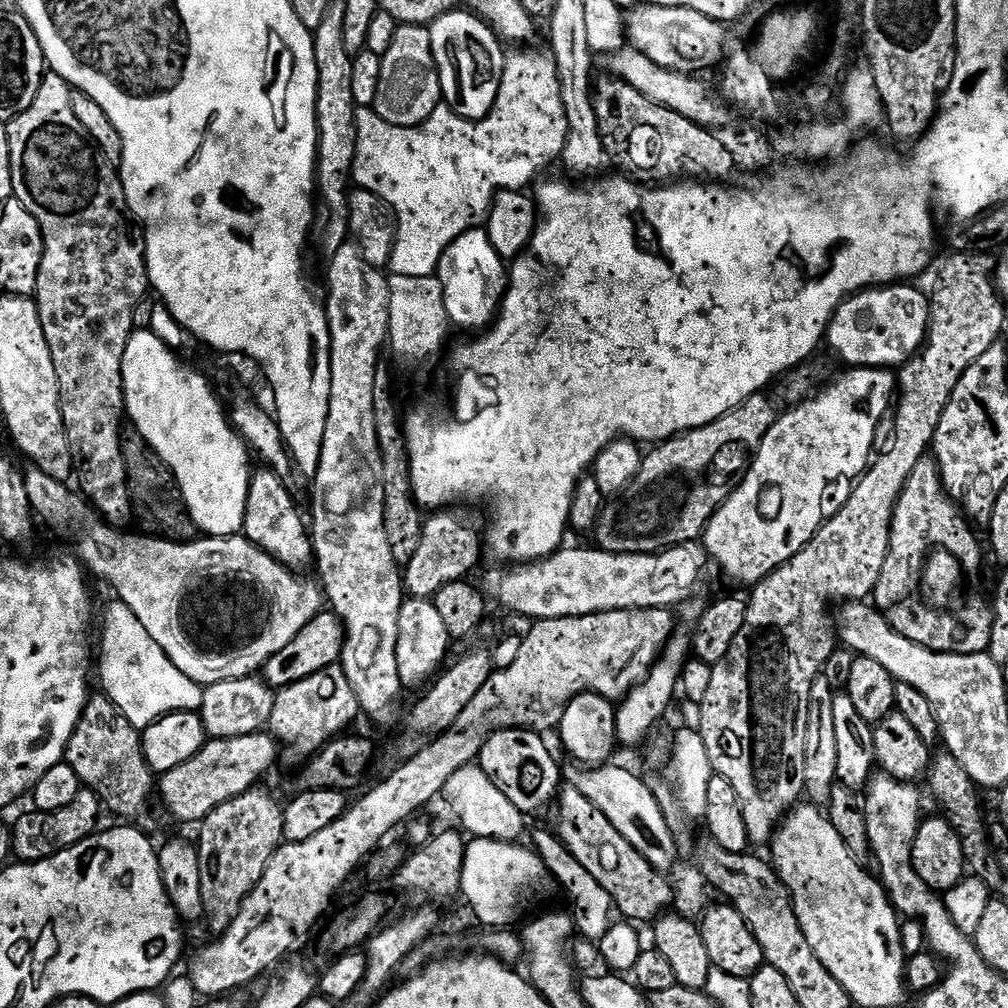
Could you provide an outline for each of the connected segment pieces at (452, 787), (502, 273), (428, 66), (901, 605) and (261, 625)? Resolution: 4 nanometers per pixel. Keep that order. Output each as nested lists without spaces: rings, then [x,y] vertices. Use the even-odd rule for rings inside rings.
[[[473,762],[454,770],[454,774],[450,774],[450,780],[444,786],[442,800],[452,807],[453,814],[460,819],[459,827],[469,837],[516,842],[521,839],[520,835],[525,835],[525,813],[520,812],[518,806],[514,806],[514,802],[510,802],[510,798],[506,798],[502,790],[498,790],[498,786],[494,786],[490,778],[486,778],[479,763]]]
[[[483,227],[471,228],[466,234],[454,238],[442,254],[435,275],[442,282],[442,294],[446,302],[446,314],[453,325],[460,328],[484,330],[496,319],[504,291],[508,289],[506,262],[490,246],[490,238]]]
[[[402,24],[397,27],[390,50],[380,58],[382,74],[378,78],[378,98],[374,111],[386,122],[403,128],[416,128],[440,103],[440,75],[434,62],[434,50],[428,28],[423,24]]]
[[[925,458],[914,466],[910,478],[906,478],[904,492],[894,506],[894,518],[890,526],[890,546],[886,554],[886,566],[878,578],[874,593],[875,607],[883,612],[898,634],[918,642],[932,652],[949,652],[969,656],[975,652],[987,653],[992,633],[992,604],[984,597],[976,579],[980,572],[972,568],[980,564],[984,556],[980,553],[980,540],[972,533],[973,525],[964,515],[959,504],[944,490],[940,481],[940,468],[935,459]],[[964,568],[972,568],[968,576]]]
[[[41,468],[29,469],[24,472],[24,481],[33,513],[62,539],[72,543],[71,551],[81,565],[116,591],[115,599],[138,614],[138,622],[142,622],[150,638],[162,646],[166,658],[198,685],[259,673],[264,663],[289,642],[294,642],[297,634],[325,607],[326,597],[315,579],[303,580],[300,577],[303,575],[279,564],[269,552],[251,544],[243,534],[209,536],[187,542],[153,538],[148,534],[131,536],[124,532],[128,530],[121,530],[101,518],[79,491],[71,492],[67,488],[65,481],[55,480]]]

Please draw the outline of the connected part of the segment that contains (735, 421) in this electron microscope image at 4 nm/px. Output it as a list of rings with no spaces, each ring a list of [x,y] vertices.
[[[768,394],[751,396],[734,410],[722,414],[722,418],[655,445],[645,455],[632,483],[619,493],[618,498],[609,499],[605,503],[594,529],[595,547],[605,552],[638,554],[662,552],[665,548],[673,548],[676,544],[685,544],[691,540],[699,541],[712,515],[720,509],[722,502],[726,502],[732,490],[742,482],[752,464],[752,457],[760,447],[760,440],[766,438],[770,426],[776,424],[777,415],[778,408],[772,405]]]

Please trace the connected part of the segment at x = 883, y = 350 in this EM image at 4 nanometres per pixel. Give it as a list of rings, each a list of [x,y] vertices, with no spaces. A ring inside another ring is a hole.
[[[897,282],[895,284],[889,284],[887,286],[873,286],[871,288],[865,288],[863,292],[856,292],[848,299],[843,300],[839,306],[836,307],[836,312],[832,316],[831,322],[828,324],[828,331],[826,333],[826,344],[832,347],[832,352],[840,360],[845,360],[845,365],[854,368],[882,368],[885,370],[896,370],[901,366],[908,363],[913,356],[924,346],[928,336],[928,323],[930,322],[930,310],[932,309],[929,297],[924,296],[916,288],[911,288],[913,285],[908,282]]]

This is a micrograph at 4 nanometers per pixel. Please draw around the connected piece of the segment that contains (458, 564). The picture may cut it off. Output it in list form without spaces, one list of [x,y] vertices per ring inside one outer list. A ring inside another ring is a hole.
[[[436,510],[424,521],[422,538],[414,558],[403,565],[404,590],[409,597],[426,600],[438,594],[442,586],[471,577],[482,552],[482,532],[476,529],[476,520],[468,512]]]

